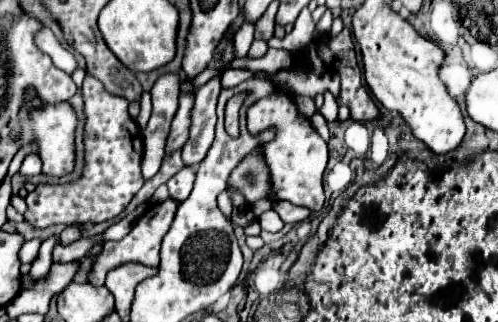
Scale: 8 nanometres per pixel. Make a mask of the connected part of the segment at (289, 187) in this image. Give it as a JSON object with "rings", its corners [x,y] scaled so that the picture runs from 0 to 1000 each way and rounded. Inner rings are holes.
{"rings":[[[558,280],[554,292],[526,304],[522,323],[498,335],[498,398],[506,410],[522,410],[538,391],[554,391],[554,429],[526,453],[530,484],[546,528],[546,621],[578,621],[586,634],[614,640],[622,652],[647,652],[651,640],[651,584],[647,540],[659,509],[659,453],[627,398],[622,373],[602,360],[594,329],[582,317],[582,292],[574,280]]]}

